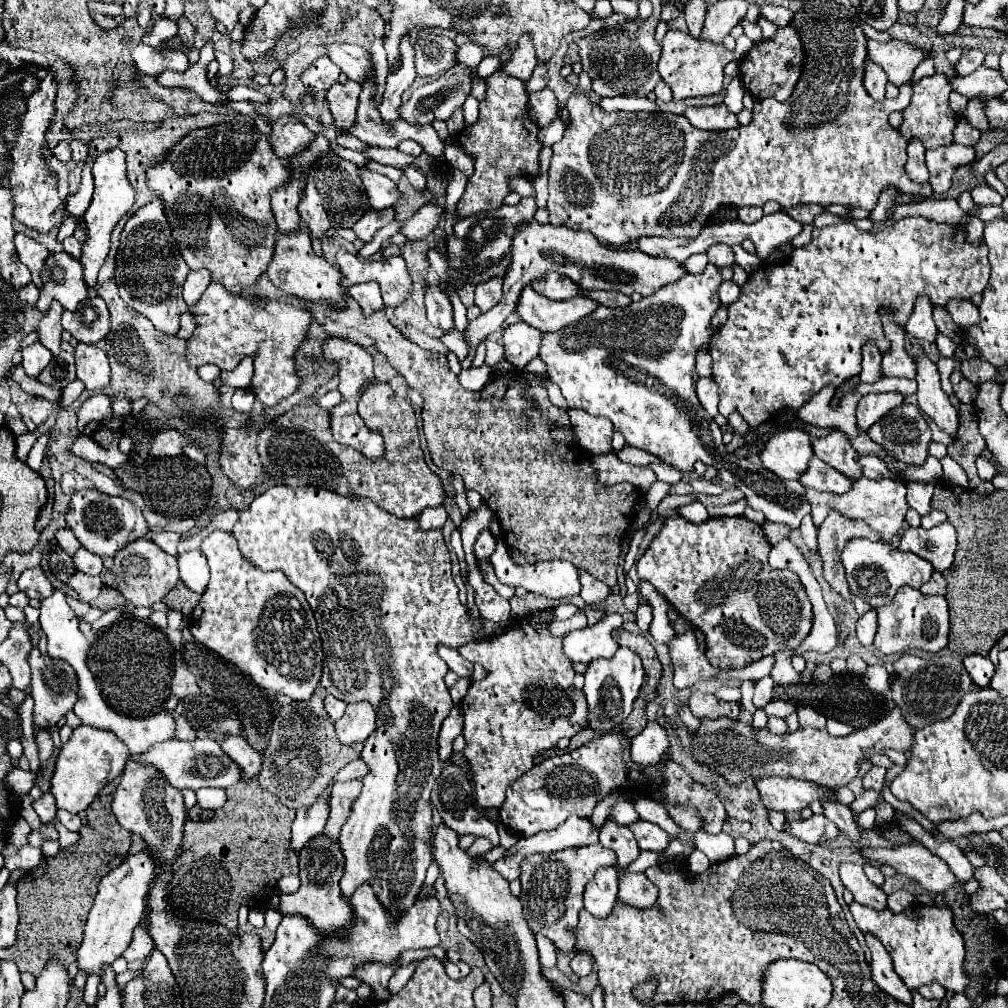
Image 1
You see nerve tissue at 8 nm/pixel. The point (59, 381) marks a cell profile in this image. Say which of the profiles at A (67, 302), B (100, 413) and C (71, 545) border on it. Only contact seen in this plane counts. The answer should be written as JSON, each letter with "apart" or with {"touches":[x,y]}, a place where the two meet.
{"A":"apart","B":"apart","C":"apart"}

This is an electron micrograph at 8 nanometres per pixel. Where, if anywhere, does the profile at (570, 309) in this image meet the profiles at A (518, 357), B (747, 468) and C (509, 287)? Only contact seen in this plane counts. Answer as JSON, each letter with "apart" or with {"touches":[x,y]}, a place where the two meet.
{"A":{"touches":[533,326]},"B":{"touches":[574,322]},"C":{"touches":[519,296]}}

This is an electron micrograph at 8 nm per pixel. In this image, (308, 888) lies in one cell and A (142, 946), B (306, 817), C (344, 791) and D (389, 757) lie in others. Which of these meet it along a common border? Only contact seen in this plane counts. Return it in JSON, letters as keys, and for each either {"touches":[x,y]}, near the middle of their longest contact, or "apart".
{"A":"apart","B":{"touches":[309,841]},"C":{"touches":[328,838]},"D":{"touches":[340,877]}}

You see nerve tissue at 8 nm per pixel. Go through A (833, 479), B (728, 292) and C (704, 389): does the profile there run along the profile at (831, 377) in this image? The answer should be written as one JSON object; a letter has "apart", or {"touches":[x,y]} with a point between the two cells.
{"A":"apart","B":{"touches":[736,298]},"C":{"touches":[718,393]}}

